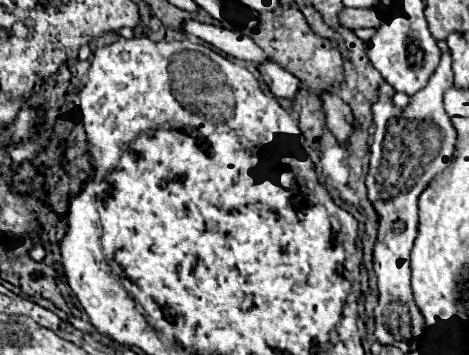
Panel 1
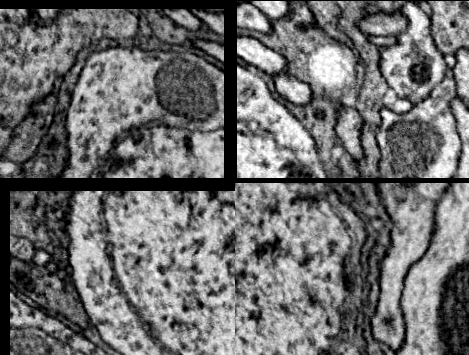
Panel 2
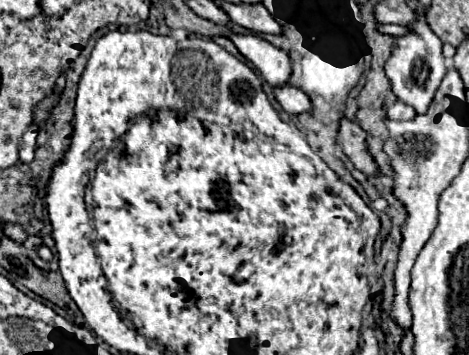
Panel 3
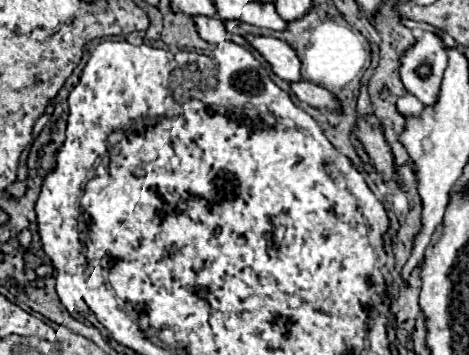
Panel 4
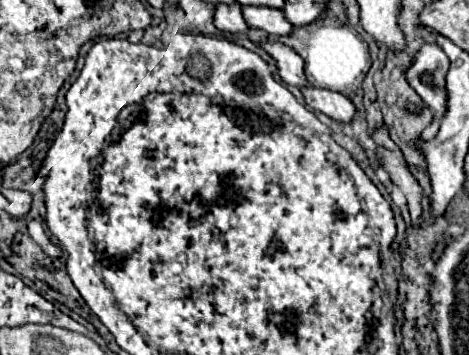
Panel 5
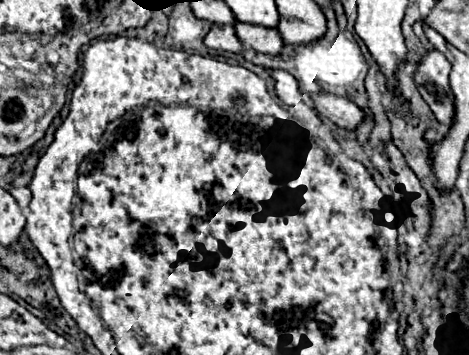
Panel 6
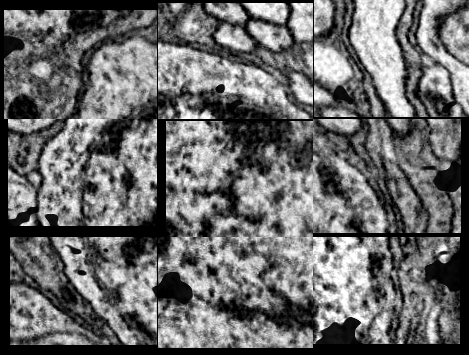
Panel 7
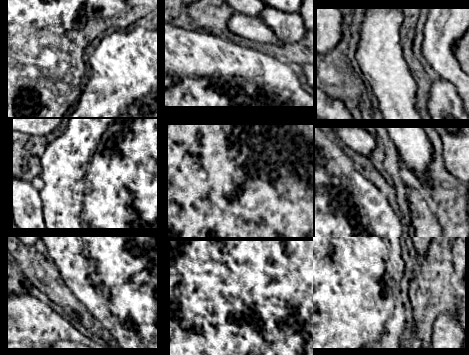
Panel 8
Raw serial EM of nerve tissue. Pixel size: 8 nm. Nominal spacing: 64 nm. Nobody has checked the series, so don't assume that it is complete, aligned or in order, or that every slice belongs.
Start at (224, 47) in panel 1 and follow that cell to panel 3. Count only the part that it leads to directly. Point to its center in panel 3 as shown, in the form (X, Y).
(275, 65)

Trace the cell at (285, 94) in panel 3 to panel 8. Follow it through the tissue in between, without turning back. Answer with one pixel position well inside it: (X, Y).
(355, 137)

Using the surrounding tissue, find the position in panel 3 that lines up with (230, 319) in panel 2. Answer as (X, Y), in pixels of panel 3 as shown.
(218, 309)

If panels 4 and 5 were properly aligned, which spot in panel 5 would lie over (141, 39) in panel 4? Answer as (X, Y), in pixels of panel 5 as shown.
(139, 38)

